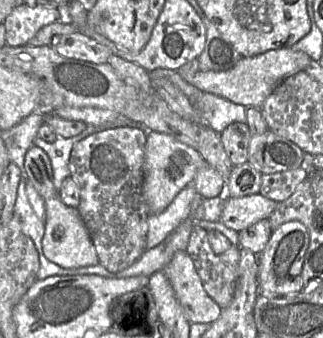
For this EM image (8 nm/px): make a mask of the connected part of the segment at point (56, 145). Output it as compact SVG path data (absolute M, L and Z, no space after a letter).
M87 125L86 129L81 134L71 138L64 138L57 135L56 140L52 143L44 141L39 136L35 137L33 145L43 149L50 159L53 170L53 182L57 190L60 189L64 179L71 176L69 158L73 146L80 140L99 130L104 129L98 129L93 125Z

